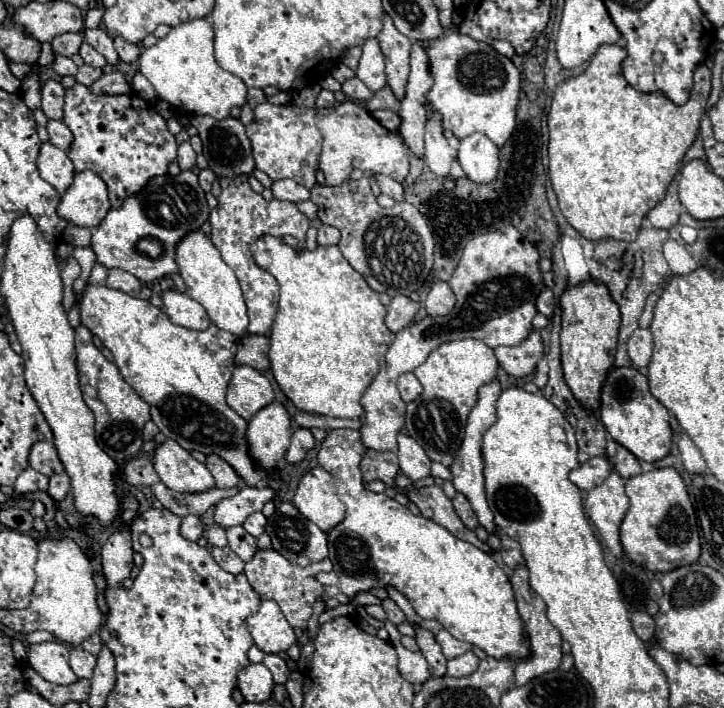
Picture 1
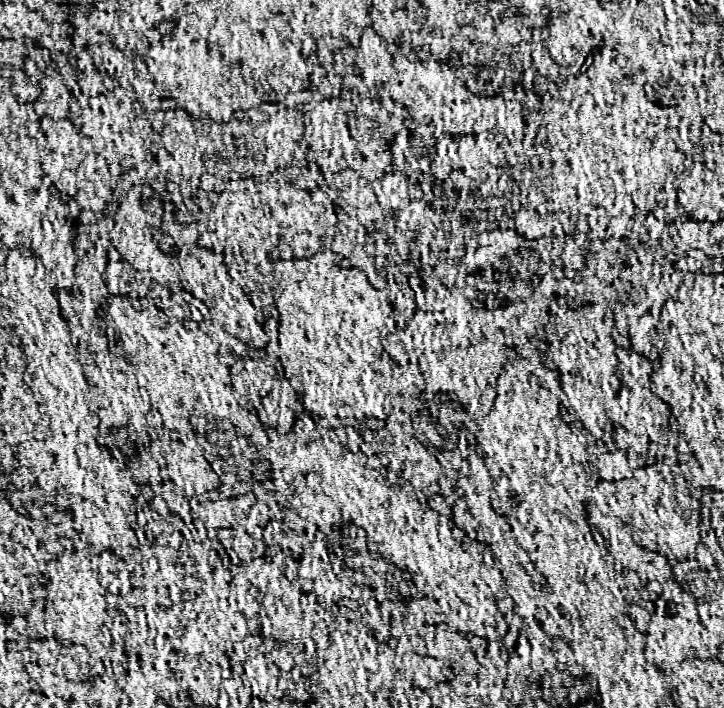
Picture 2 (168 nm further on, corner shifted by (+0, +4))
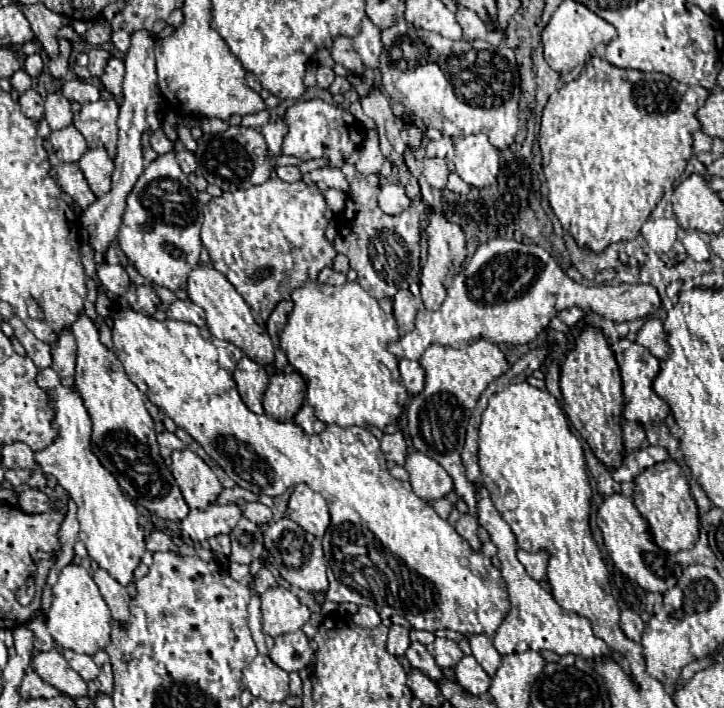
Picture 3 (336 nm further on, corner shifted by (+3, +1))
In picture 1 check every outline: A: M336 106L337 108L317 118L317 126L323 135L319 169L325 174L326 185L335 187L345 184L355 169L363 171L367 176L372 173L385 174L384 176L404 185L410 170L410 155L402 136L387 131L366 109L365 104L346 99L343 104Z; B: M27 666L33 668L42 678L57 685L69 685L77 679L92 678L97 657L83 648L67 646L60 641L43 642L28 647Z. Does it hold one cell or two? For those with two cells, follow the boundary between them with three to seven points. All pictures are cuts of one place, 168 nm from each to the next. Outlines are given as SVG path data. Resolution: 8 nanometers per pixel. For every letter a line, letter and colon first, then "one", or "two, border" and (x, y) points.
A: one
B: two, border (69, 646), (69, 664), (73, 673), (78, 678)

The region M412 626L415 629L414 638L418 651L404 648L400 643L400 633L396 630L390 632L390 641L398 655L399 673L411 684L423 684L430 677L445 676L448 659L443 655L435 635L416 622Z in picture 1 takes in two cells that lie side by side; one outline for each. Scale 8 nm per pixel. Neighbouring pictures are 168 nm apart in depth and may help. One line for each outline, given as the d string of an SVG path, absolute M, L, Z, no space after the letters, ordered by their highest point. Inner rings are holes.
M414 622L412 626L415 629L414 638L417 642L418 651L421 652L423 658L428 662L431 677L437 678L445 676L448 659L443 655L435 635L433 632L426 630L426 628L418 626L416 622Z
M390 632L390 641L395 647L398 655L398 669L399 673L405 680L411 684L423 684L431 677L429 673L429 664L420 651L411 651L404 648L400 643L400 633Z

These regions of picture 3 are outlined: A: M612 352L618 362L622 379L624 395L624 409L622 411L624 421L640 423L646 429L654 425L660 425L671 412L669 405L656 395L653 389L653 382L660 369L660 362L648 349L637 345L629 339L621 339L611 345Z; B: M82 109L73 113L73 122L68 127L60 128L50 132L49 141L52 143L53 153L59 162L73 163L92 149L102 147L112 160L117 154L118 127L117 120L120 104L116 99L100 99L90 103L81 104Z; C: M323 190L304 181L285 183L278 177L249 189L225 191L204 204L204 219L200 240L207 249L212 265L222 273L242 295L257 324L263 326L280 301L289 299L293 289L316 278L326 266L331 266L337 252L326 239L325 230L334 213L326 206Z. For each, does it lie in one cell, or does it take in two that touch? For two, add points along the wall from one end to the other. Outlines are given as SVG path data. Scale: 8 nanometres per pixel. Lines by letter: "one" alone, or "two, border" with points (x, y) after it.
A: one
B: two, border (71, 125), (82, 135), (89, 149)
C: one

